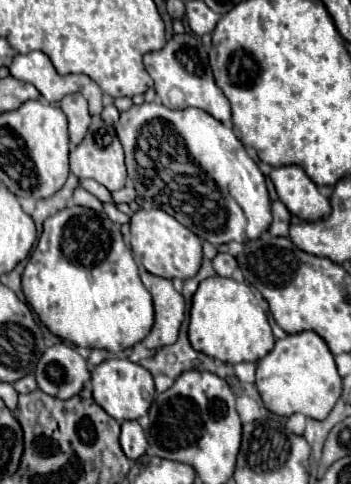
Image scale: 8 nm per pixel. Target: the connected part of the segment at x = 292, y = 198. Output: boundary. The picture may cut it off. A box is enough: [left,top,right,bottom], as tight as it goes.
[269,165,331,221]

